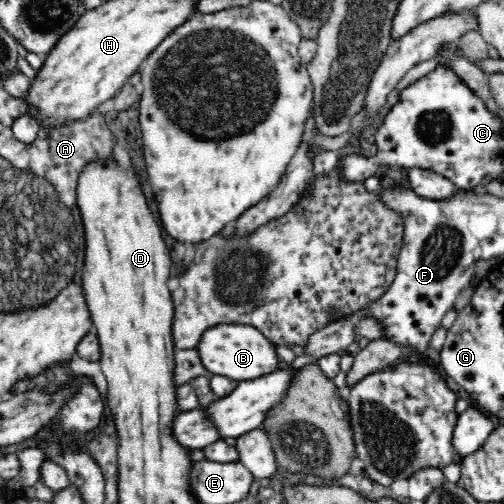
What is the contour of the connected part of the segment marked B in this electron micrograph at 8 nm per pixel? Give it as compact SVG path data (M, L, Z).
M220 324L210 326L197 345L202 365L213 375L232 380L247 381L270 374L278 369L279 356L275 346L256 327L246 324Z

